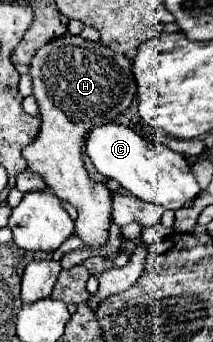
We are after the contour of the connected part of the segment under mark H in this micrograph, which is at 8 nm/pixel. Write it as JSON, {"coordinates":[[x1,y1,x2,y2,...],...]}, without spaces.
{"coordinates":[[64,33,62,37,56,37,42,45,30,63,30,77,34,85,34,97,40,109,40,131,36,139,22,149,22,157,28,163,28,169,44,179,44,183,50,187,50,191,68,203,72,203,78,209,76,219,76,235,84,239,88,247,104,245,108,239,108,227,110,227,110,211,112,211,112,193,106,183,98,183,88,177,88,171,82,161,82,145,84,135,96,127,104,125,108,121,116,121,132,103,136,95,136,81,132,75,132,59,128,55,116,53,110,47,106,47,100,41,88,41,80,35]]}

